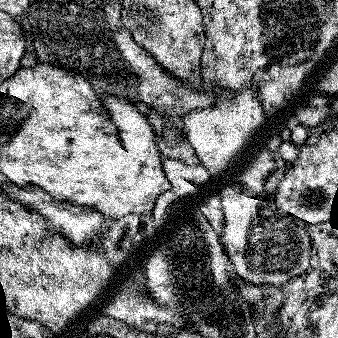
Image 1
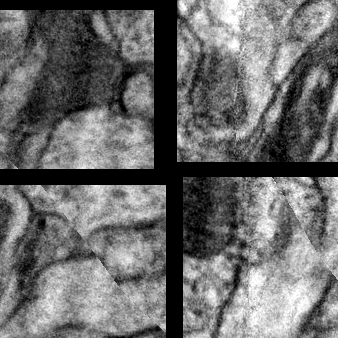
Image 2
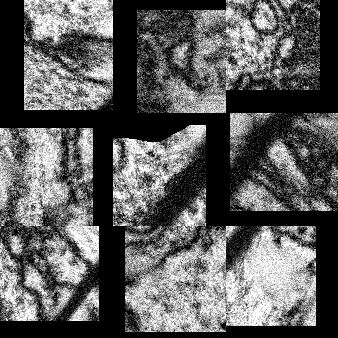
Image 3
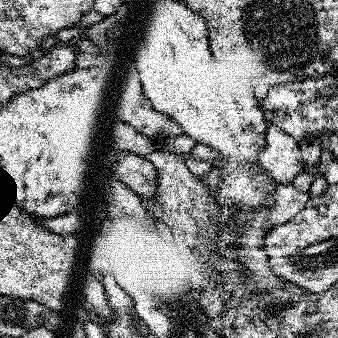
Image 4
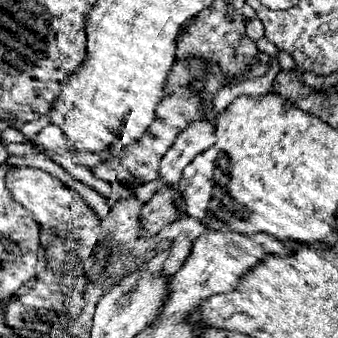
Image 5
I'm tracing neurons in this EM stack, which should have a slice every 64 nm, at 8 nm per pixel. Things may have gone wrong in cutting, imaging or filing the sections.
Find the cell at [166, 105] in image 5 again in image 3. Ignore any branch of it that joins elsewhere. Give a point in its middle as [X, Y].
[70, 270]

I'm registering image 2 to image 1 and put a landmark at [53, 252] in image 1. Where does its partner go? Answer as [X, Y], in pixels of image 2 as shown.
[157, 285]

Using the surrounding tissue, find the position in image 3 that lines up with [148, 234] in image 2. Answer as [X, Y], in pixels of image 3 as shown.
[82, 43]

